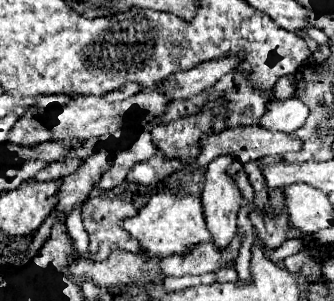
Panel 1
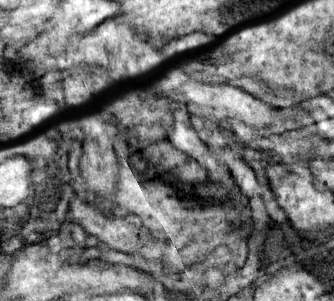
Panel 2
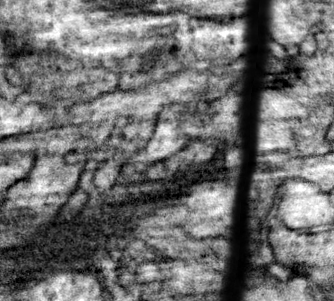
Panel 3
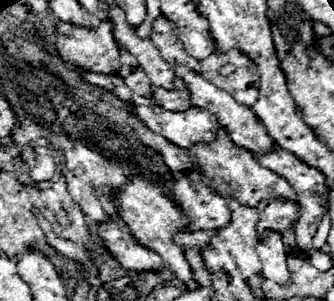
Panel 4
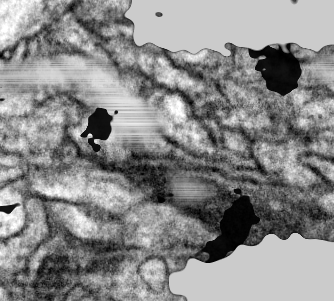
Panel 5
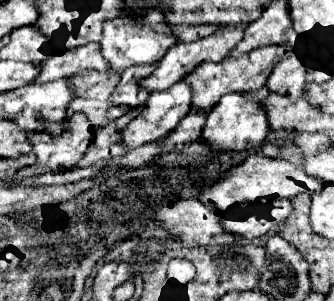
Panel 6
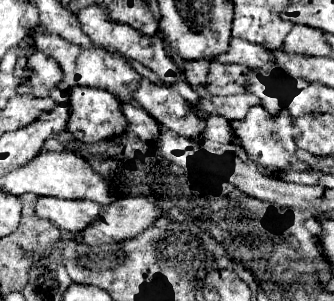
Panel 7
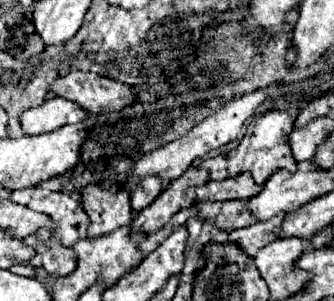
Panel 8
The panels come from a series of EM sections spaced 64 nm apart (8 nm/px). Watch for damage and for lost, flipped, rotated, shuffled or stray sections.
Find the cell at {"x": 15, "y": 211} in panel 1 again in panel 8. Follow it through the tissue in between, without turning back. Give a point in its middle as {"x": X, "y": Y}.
{"x": 265, "y": 147}

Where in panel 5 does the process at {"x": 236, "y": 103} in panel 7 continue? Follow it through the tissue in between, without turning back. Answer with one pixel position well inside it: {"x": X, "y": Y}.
{"x": 249, "y": 119}

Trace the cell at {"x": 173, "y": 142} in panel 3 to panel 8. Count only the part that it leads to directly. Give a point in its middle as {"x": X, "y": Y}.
{"x": 180, "y": 193}

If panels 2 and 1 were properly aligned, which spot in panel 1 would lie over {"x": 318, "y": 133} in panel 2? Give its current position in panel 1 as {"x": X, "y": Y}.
{"x": 15, "y": 129}

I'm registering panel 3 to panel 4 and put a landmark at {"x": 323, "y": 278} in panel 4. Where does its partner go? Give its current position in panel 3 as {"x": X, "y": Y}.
{"x": 323, "y": 67}

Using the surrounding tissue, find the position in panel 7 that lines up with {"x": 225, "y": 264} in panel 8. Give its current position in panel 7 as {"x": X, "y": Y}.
{"x": 200, "y": 28}

